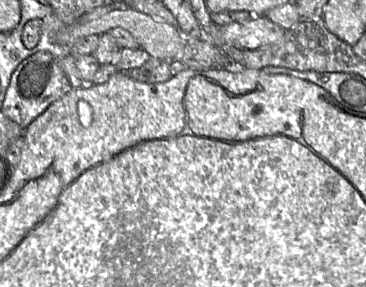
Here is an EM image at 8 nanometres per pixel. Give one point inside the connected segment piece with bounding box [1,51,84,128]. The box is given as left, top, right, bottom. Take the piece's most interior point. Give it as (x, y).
(42, 78)

